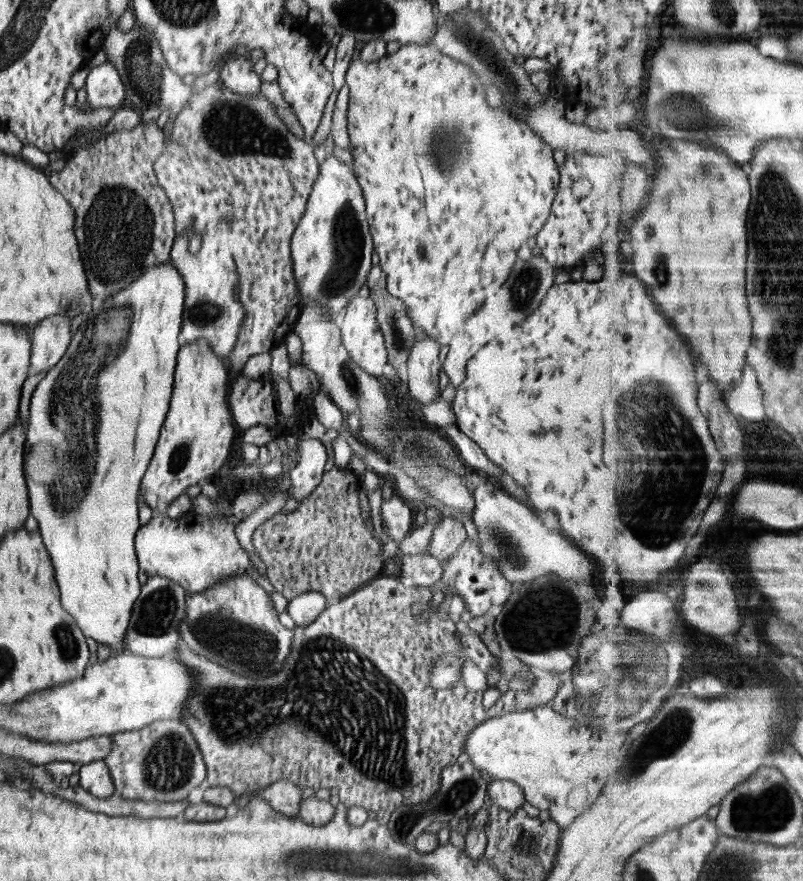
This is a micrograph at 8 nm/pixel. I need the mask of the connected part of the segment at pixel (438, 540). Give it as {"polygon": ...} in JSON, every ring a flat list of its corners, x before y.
{"polygon":[[442,517,442,521,436,524,433,531,432,541,430,541,430,554,439,561,453,558,453,554,467,539,464,525,458,519,447,519]]}

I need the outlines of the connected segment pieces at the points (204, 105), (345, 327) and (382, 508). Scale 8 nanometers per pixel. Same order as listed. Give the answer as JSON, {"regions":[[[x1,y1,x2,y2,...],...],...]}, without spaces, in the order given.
{"regions":[[[215,84,192,94,174,121,171,143,165,143,165,149,155,160,156,180,172,206,175,236,202,232,222,220,228,220,232,226,231,249,239,274,238,304,244,306,244,321,236,346,226,359,229,369,232,366,234,370,242,370,251,356,267,353,280,345,299,319,301,294,294,276,290,239,304,215,320,169,312,145,290,132,264,95,256,93,245,97,228,88,219,89]],[[359,294,354,295,344,308,337,321,341,332,343,346,349,352,350,358,368,374,375,377,382,375,384,366,388,365,388,351,385,347,385,340,378,320,376,320,376,306,370,297,364,298]],[[393,496,387,501,374,500,375,511,382,514,382,527,394,541,404,540,410,530,413,530,412,510,398,496]]]}

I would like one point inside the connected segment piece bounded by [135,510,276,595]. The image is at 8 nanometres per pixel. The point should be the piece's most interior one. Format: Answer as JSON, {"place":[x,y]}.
{"place":[196,551]}

